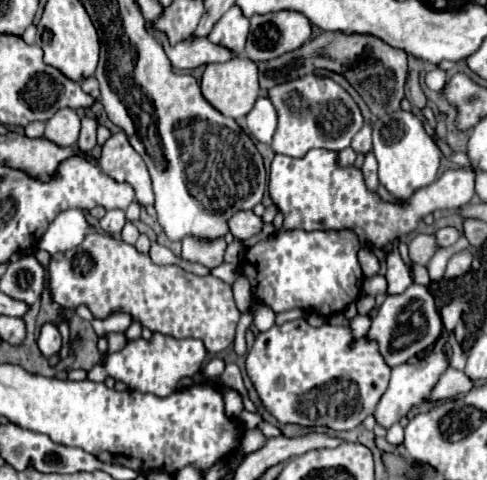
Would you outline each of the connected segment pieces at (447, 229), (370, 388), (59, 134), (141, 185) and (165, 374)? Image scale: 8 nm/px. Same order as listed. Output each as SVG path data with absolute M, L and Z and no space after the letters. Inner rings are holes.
M444 226L444 228L440 228L436 232L436 238L438 238L438 246L448 248L448 246L452 246L460 238L460 232L454 226Z
M286 322L282 326L272 326L270 330L260 332L256 336L254 346L246 356L246 374L252 380L264 408L280 424L298 424L306 428L326 426L334 432L352 430L362 424L366 416L374 414L376 404L386 392L390 372L392 368L378 352L378 342L370 340L368 336L354 338L352 328L348 324L322 324L314 328L308 322Z
M62 108L58 110L48 122L46 122L46 132L44 138L58 146L68 146L74 148L80 136L80 118L76 110L72 108Z
M122 130L112 134L106 140L106 144L102 146L100 168L110 178L114 178L118 182L128 182L134 188L136 200L142 206L154 204L154 192L152 192L152 182L150 182L146 164L142 162L140 154L130 146L130 142Z
M154 334L150 342L140 338L140 340L128 342L120 352L106 354L104 362L94 364L94 372L88 372L88 380L104 382L106 378L114 378L128 384L128 388L132 390L140 390L140 392L148 392L158 398L164 398L176 392L180 378L194 376L196 372L200 372L204 358L206 358L206 348L202 342L194 338L176 340L164 334ZM124 350L128 350L126 358L124 358Z

